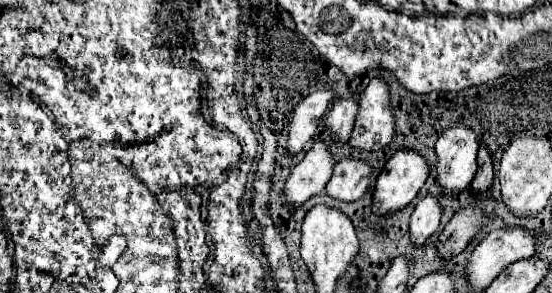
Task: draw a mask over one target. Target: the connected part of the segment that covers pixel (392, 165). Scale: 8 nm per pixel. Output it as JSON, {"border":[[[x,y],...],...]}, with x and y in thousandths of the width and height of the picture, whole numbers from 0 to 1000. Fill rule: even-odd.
{"border":[[[723,509],[683,604],[683,645],[676,666],[679,727],[701,734],[741,700],[770,631],[777,577],[770,529],[748,509]]]}

